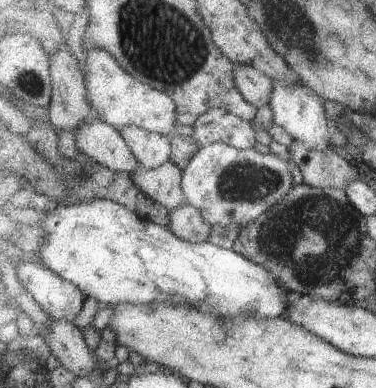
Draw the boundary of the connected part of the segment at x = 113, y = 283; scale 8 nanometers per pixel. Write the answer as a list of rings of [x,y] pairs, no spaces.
[[[98,198],[76,204],[58,203],[38,225],[42,226],[44,234],[44,244],[38,254],[50,268],[50,278],[28,266],[26,272],[20,272],[20,278],[26,288],[34,290],[35,300],[50,318],[72,321],[82,312],[86,297],[92,297],[101,307],[119,303],[142,305],[164,302],[168,305],[189,305],[202,313],[213,313],[222,318],[254,313],[262,317],[286,317],[291,320],[292,306],[286,300],[286,292],[265,267],[233,249],[224,249],[208,241],[194,244],[178,239],[168,227],[162,227],[119,203]]]

